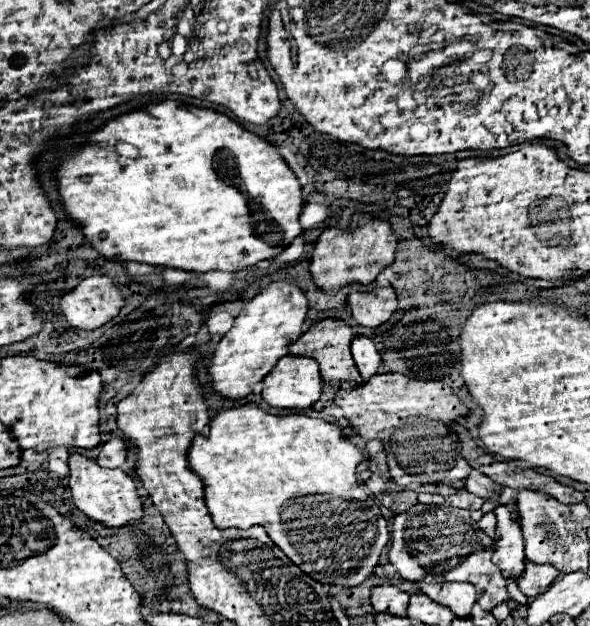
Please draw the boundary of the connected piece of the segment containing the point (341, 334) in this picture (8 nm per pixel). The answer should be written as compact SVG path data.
M328 317L322 319L318 323L314 323L306 333L300 335L300 339L292 341L288 345L288 351L292 355L306 355L318 361L320 365L320 375L326 383L334 383L334 381L356 381L362 383L360 373L356 371L356 365L352 361L352 353L350 353L350 341L352 341L352 327L338 317Z

